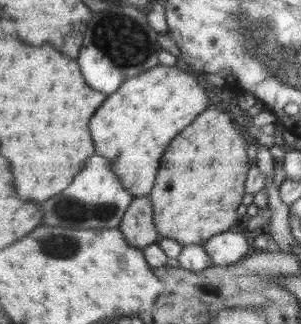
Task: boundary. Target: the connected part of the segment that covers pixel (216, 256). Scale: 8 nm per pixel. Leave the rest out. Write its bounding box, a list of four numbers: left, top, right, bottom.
[202,230,251,266]

